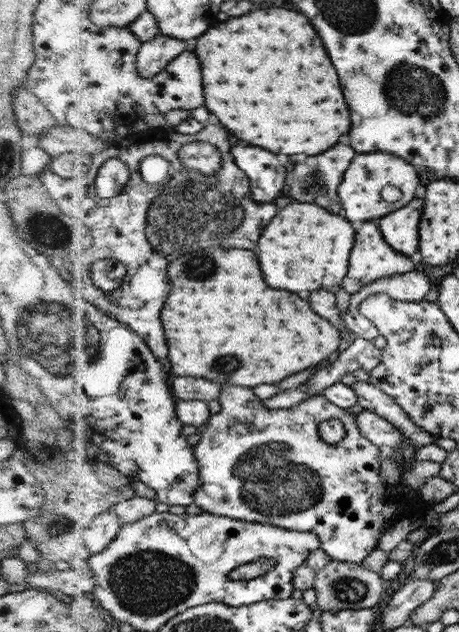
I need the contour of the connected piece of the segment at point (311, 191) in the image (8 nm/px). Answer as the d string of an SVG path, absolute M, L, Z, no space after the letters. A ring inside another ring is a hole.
M336 144L334 148L330 148L330 152L322 152L320 156L310 156L306 162L298 164L294 174L294 184L292 184L292 199L302 203L314 202L320 204L322 208L330 208L330 212L340 212L342 208L336 192L354 154L356 152L350 146Z

